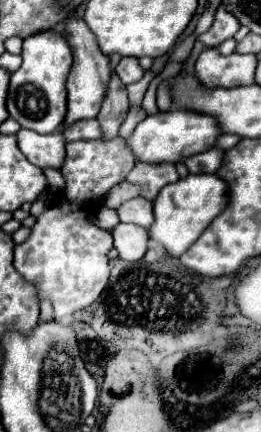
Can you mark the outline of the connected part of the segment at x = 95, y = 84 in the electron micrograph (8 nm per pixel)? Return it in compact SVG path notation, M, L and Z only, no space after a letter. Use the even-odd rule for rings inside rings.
M70 19L66 23L66 31L68 31L68 43L72 45L72 51L74 51L74 65L72 65L72 71L68 75L68 83L66 83L68 113L66 113L66 119L62 123L62 129L70 127L72 123L76 123L80 119L92 119L98 115L100 103L104 99L106 85L110 79L110 61L96 47L96 37L92 35L92 31L84 23L84 19Z

